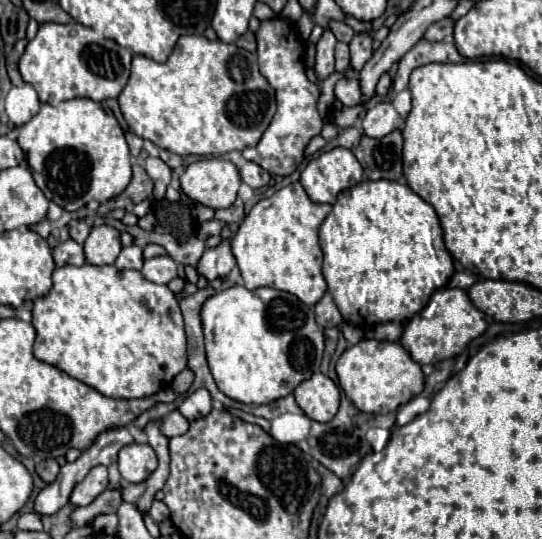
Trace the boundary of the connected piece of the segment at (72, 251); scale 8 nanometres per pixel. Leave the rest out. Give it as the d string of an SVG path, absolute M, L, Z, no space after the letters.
M67 239L65 243L59 243L53 249L53 261L57 267L65 267L65 265L81 267L81 265L85 265L83 247L79 243L75 243L73 239Z

